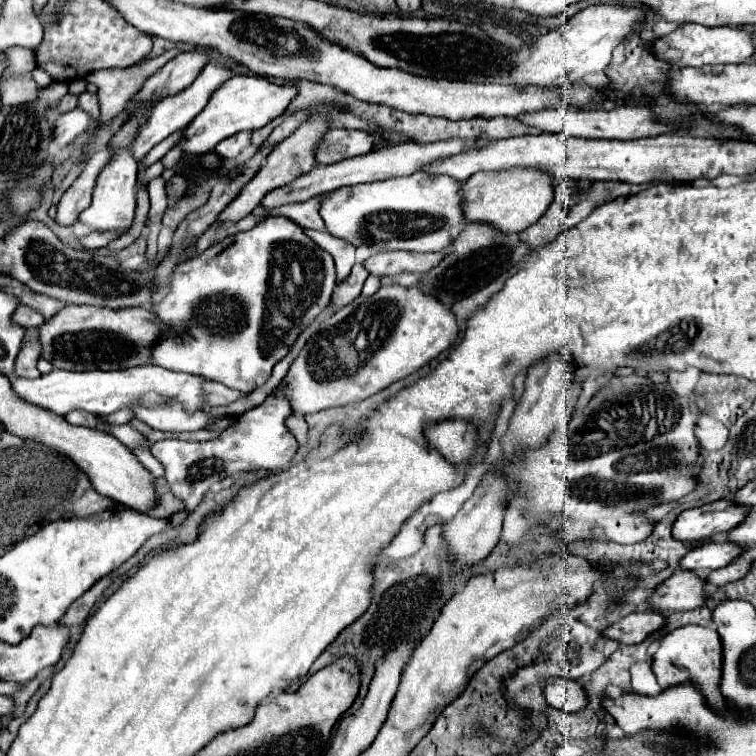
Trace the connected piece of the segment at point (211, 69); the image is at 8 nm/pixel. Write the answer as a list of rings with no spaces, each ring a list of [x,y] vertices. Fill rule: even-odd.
[[[209,63],[209,65],[205,65],[205,69],[201,71],[201,75],[193,81],[193,85],[187,87],[183,93],[179,91],[177,95],[165,97],[165,99],[161,99],[159,103],[155,103],[149,121],[141,127],[141,131],[139,131],[139,135],[137,135],[135,143],[133,143],[133,155],[135,155],[135,159],[137,159],[137,161],[143,159],[143,157],[149,153],[151,147],[155,147],[157,143],[161,143],[161,141],[163,141],[165,137],[169,137],[173,131],[185,129],[185,127],[205,109],[205,105],[209,103],[213,91],[215,91],[221,83],[225,83],[227,79],[231,79],[233,75],[235,75],[235,73],[233,73],[231,69],[227,69],[225,65],[221,65],[221,63]]]

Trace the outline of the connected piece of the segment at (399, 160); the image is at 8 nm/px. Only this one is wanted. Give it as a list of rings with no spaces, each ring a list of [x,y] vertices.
[[[447,139],[447,141],[435,141],[435,143],[411,143],[411,141],[403,141],[403,143],[395,143],[395,145],[387,145],[387,147],[379,147],[367,155],[359,155],[355,159],[345,159],[333,165],[319,165],[313,171],[301,175],[299,179],[295,179],[293,183],[273,189],[269,191],[261,205],[265,209],[273,209],[279,205],[287,205],[287,203],[299,203],[299,201],[307,201],[315,195],[321,193],[331,193],[339,187],[345,185],[359,185],[359,183],[367,183],[367,181],[381,181],[381,179],[391,179],[391,177],[403,177],[403,175],[413,175],[423,171],[423,167],[427,163],[435,163],[435,159],[445,159],[447,155],[457,155],[459,151],[463,151],[463,147],[471,147],[471,143],[487,143],[483,139],[473,139],[473,141],[465,141],[465,139]]]

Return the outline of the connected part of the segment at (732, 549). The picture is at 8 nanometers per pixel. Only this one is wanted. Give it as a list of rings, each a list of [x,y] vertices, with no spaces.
[[[707,541],[703,543],[703,547],[697,547],[693,551],[689,551],[683,559],[681,559],[681,569],[689,569],[689,571],[713,571],[713,569],[721,569],[727,563],[731,563],[731,559],[735,559],[735,555],[739,555],[739,551],[743,551],[745,547],[739,547],[739,543],[731,543],[731,541]]]

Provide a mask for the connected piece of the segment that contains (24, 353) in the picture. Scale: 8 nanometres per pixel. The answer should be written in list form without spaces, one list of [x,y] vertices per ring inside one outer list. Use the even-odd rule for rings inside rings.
[[[29,329],[25,339],[27,343],[23,343],[19,355],[17,355],[17,361],[15,361],[15,375],[17,377],[37,377],[39,371],[37,371],[37,359],[39,359],[39,345],[37,345],[37,337],[35,335],[37,329]]]

